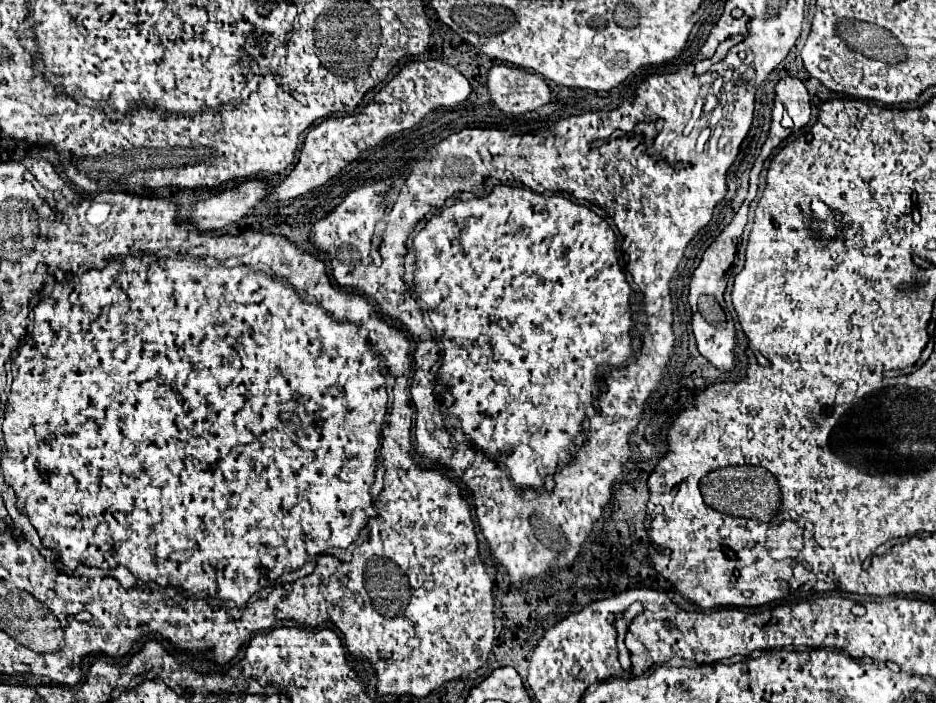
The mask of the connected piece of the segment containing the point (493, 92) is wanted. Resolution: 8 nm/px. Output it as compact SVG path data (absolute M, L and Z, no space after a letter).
M494 64L488 72L488 92L492 102L506 114L524 114L550 102L548 82L518 66Z

